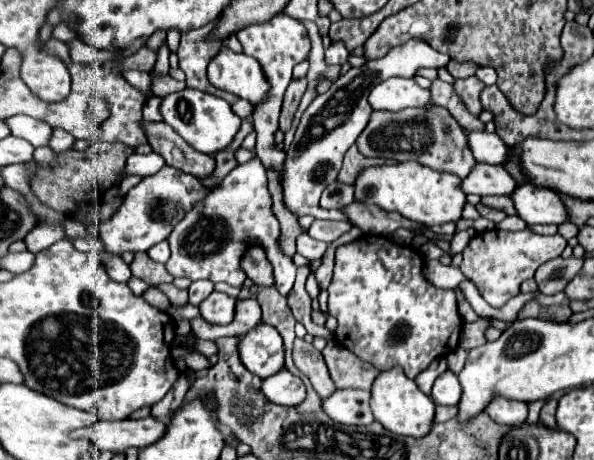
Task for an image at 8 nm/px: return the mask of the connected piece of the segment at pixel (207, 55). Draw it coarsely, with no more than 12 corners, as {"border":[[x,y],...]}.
{"border":[[216,22],[182,33],[178,59],[186,85],[230,105],[232,93],[218,91],[207,66],[223,46],[208,39]]}

